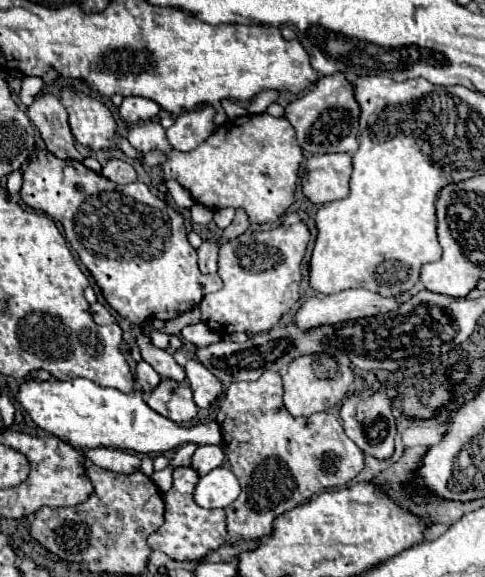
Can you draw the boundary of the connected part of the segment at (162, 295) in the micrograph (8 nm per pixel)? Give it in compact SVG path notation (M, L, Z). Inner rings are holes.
M37 131L36 135L39 153L23 171L23 187L19 191L19 197L31 209L41 211L53 221L61 223L67 243L75 249L81 263L91 271L95 283L99 285L109 307L115 313L129 319L131 325L139 325L145 319L169 321L185 311L191 311L201 303L205 293L213 293L223 285L219 283L217 275L199 275L197 251L187 241L187 231L181 213L171 209L159 197L155 197L145 183L113 183L103 175L97 175L95 171L87 169L79 161L59 159L51 155ZM75 185L83 185L83 193L79 193Z

